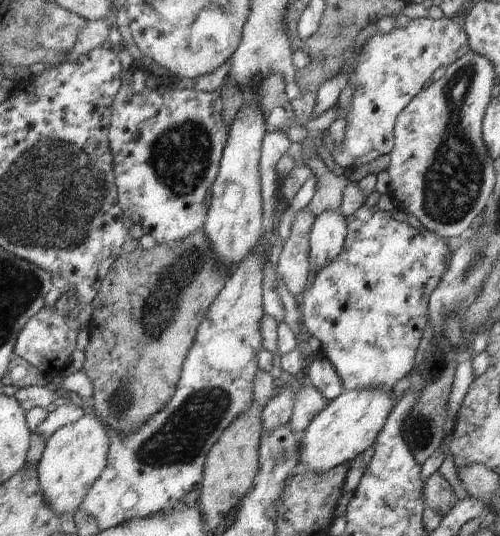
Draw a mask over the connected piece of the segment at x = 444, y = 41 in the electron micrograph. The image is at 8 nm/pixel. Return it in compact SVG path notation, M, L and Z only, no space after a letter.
M443 16L439 20L419 18L411 20L406 29L393 28L388 34L377 34L367 40L357 56L356 69L351 73L348 83L354 87L351 108L346 117L345 141L336 144L331 154L336 165L342 169L362 167L393 150L394 126L398 114L414 99L424 87L424 83L432 77L438 67L448 67L460 59L469 49L467 33L452 20Z

